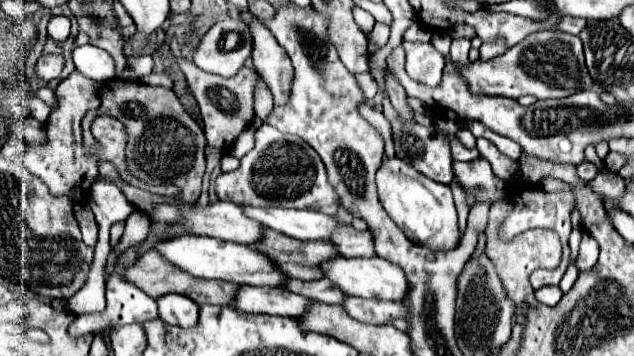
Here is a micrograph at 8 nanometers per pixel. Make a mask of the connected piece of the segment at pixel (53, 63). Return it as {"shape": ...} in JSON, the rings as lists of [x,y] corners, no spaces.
{"shape":[[[42,55],[36,63],[36,71],[44,81],[52,81],[60,77],[64,69],[64,57],[62,55]]]}

